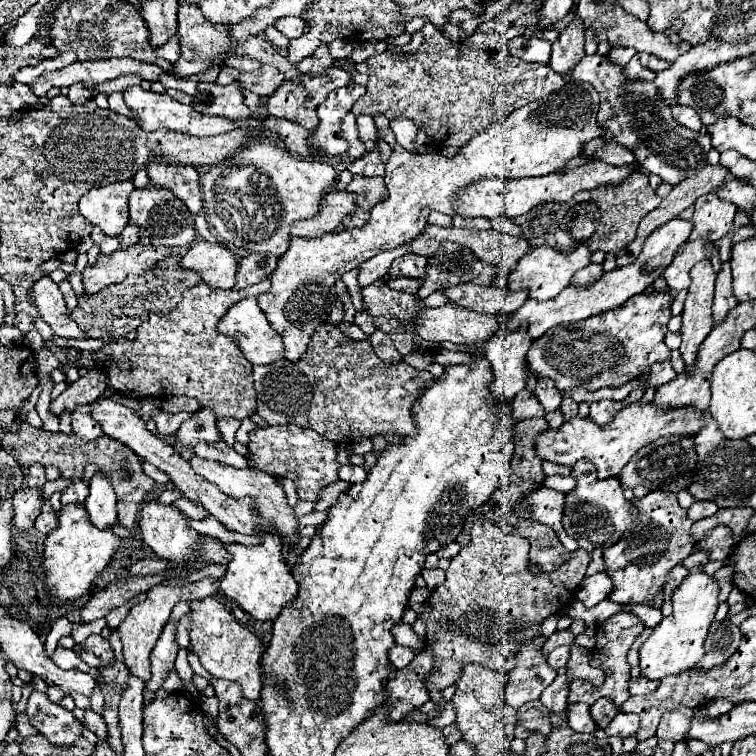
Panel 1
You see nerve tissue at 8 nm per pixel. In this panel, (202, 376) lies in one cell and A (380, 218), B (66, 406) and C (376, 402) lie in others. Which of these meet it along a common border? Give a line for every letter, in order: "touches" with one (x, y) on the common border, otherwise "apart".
A: touches (266, 290)
B: touches (99, 369)
C: touches (254, 388)

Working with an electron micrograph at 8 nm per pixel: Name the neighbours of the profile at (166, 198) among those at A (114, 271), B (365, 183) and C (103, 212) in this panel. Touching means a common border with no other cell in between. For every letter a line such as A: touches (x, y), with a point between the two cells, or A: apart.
A: touches (157, 246)
B: apart
C: touches (128, 204)

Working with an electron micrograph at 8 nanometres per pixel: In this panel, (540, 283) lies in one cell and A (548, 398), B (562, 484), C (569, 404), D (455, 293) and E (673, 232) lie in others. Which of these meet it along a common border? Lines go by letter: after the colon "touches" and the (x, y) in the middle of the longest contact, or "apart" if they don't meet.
A: apart
B: apart
C: apart
D: touches (521, 290)
E: touches (550, 298)

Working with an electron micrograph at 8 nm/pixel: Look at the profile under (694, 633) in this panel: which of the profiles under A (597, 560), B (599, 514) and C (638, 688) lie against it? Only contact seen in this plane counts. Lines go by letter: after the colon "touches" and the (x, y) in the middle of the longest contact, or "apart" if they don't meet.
A: apart
B: apart
C: touches (650, 678)

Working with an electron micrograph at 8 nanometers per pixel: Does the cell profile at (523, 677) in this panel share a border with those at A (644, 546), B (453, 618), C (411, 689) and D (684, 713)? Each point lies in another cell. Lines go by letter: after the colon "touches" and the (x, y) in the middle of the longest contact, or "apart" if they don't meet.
A: apart
B: touches (520, 650)
C: apart
D: apart

